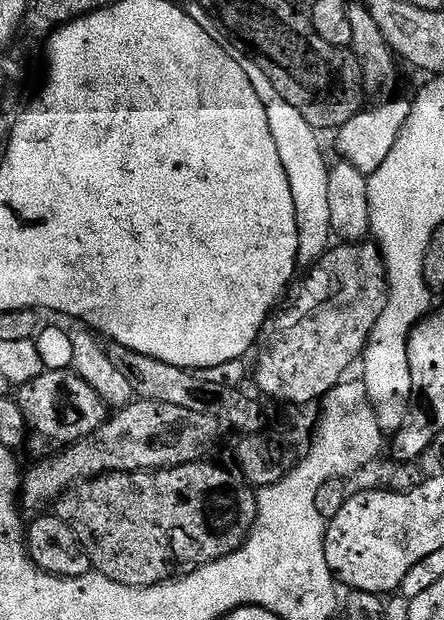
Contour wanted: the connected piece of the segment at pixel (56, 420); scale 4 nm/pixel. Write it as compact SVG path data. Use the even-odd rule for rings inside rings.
M45 370L38 378L19 385L18 392L20 392L20 396L18 395L20 409L24 411L30 425L30 444L36 448L59 450L67 448L70 444L77 444L82 438L94 434L94 430L101 428L110 415L110 408L104 397L99 396L94 386L90 386L74 370L63 372Z

